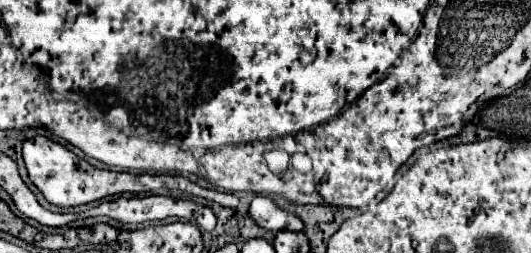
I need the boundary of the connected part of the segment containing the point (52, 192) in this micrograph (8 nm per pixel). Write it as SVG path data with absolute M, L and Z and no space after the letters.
M48 137L28 139L24 143L22 157L28 169L30 181L42 191L48 203L58 205L58 207L86 205L86 203L104 199L108 195L118 195L118 193L128 193L128 191L130 193L148 191L148 179L144 179L144 185L142 185L140 177L134 173L116 173L110 169L98 169L80 157L76 157L76 163L74 163L74 153Z

